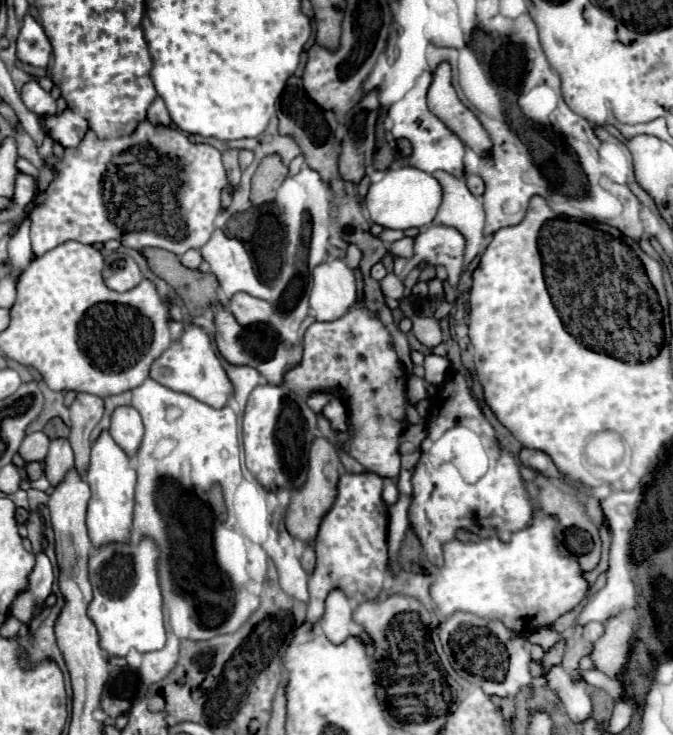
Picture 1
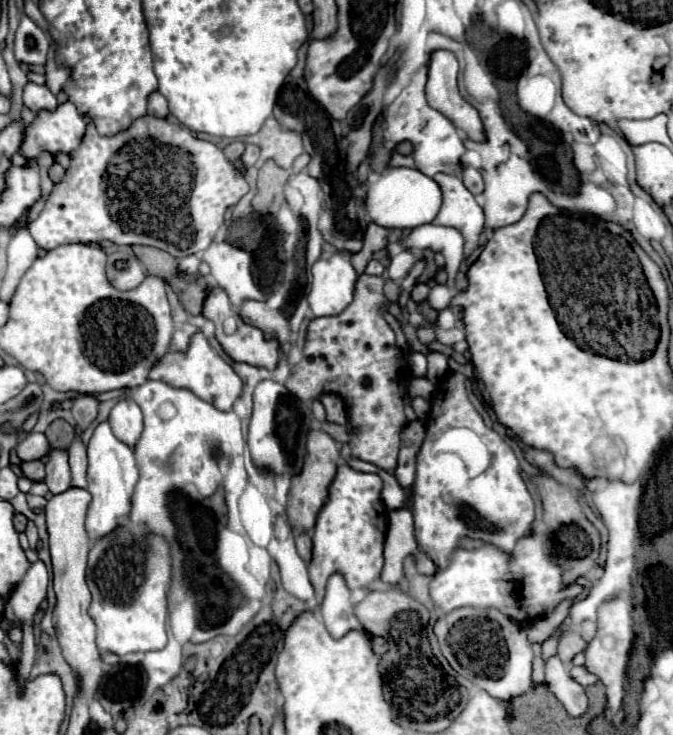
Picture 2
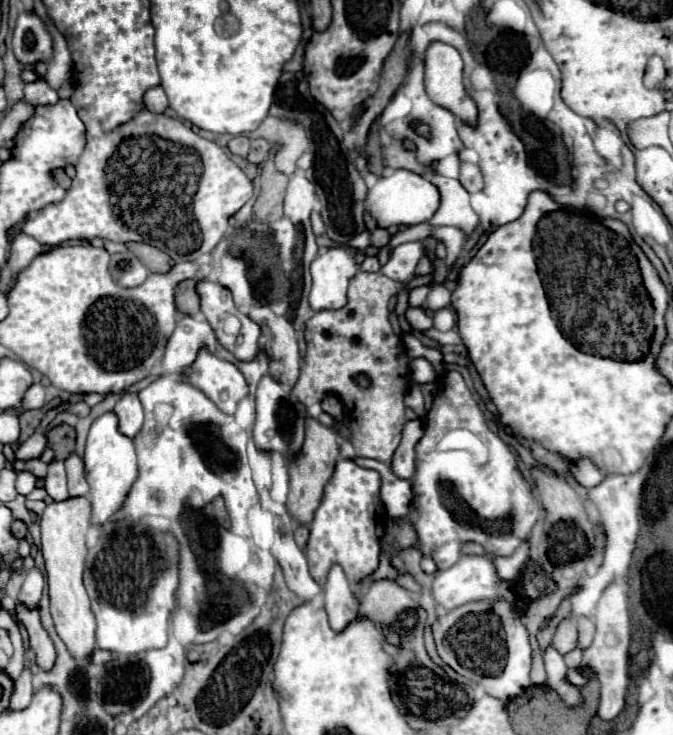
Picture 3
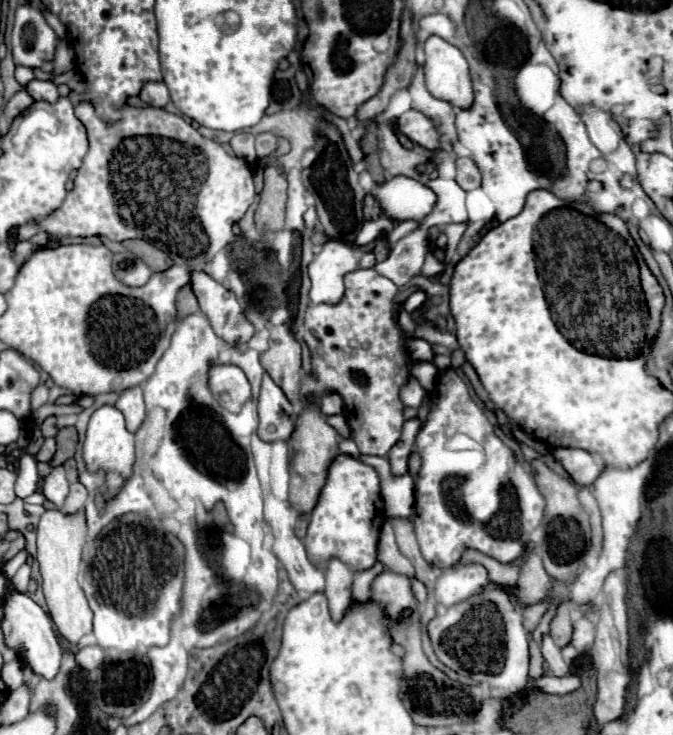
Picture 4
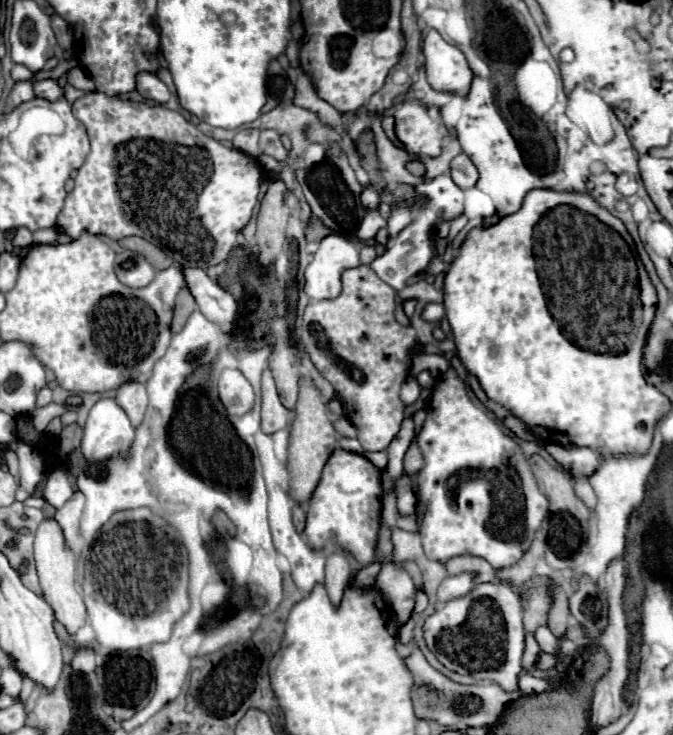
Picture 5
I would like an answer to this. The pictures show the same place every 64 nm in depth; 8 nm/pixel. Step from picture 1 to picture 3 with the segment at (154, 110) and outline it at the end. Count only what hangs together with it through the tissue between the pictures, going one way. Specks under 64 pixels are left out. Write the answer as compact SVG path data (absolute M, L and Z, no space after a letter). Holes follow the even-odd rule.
M162 86L148 88L144 94L144 106L152 112L164 112L168 108L168 96Z

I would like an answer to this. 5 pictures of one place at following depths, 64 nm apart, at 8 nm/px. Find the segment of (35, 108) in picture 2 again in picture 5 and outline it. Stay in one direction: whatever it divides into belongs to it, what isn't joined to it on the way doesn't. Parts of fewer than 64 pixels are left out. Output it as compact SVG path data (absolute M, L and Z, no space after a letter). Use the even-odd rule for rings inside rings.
M40 80L40 84L36 84L36 92L34 94L54 102L54 100L58 100L64 94L64 90L58 86L56 80Z

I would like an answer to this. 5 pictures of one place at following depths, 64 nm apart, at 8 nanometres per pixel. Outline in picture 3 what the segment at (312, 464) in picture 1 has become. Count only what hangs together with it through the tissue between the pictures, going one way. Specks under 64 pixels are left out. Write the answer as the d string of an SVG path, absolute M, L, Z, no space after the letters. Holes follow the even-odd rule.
M306 418L306 438L304 438L304 444L300 448L300 452L296 456L290 456L290 494L288 494L288 510L290 514L306 524L312 520L314 516L314 510L318 508L320 500L322 500L322 492L324 492L324 486L326 482L330 480L332 476L332 468L338 460L338 434L320 424L316 418Z

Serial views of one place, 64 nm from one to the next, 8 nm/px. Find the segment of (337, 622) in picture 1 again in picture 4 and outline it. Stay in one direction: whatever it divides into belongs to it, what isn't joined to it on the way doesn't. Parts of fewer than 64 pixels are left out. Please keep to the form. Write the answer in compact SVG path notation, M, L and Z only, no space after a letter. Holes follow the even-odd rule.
M338 558L326 562L326 590L324 590L334 620L340 620L352 604L352 570Z

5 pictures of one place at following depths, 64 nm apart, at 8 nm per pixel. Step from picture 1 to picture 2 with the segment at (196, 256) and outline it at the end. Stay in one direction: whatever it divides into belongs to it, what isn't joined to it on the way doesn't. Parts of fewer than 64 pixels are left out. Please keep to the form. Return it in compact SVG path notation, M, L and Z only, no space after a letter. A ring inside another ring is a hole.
M186 256L186 258L180 260L180 264L178 264L178 272L196 274L196 272L198 272L198 266L200 266L200 260L198 260L196 256Z

